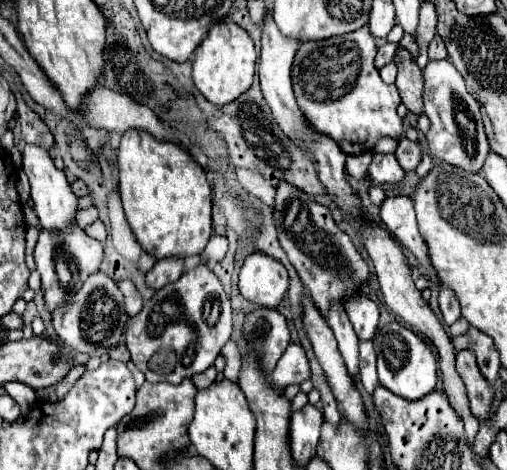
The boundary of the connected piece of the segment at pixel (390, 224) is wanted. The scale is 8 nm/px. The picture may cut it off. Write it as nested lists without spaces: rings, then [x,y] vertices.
[[[387,196],[381,204],[381,220],[387,230],[419,260],[419,266],[427,272],[431,286],[437,286],[437,272],[433,272],[433,264],[429,264],[429,254],[425,248],[425,238],[417,230],[415,208],[409,196]]]

